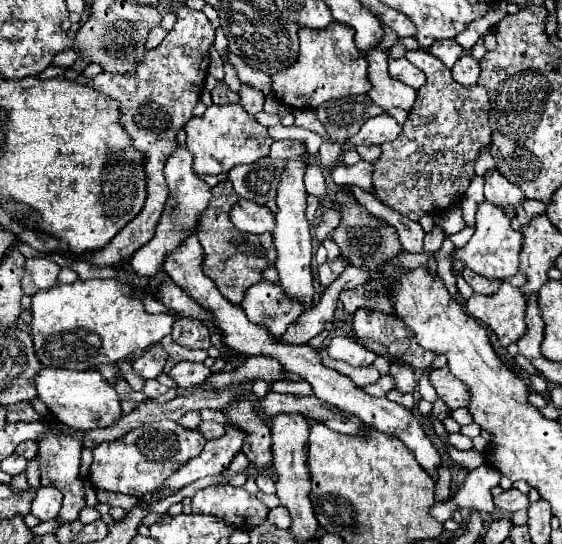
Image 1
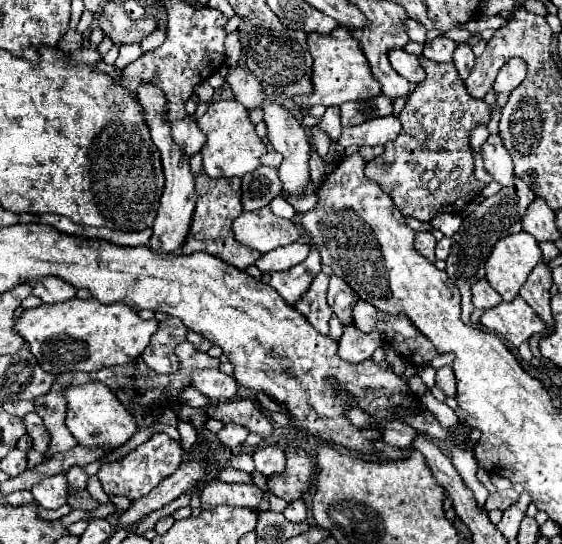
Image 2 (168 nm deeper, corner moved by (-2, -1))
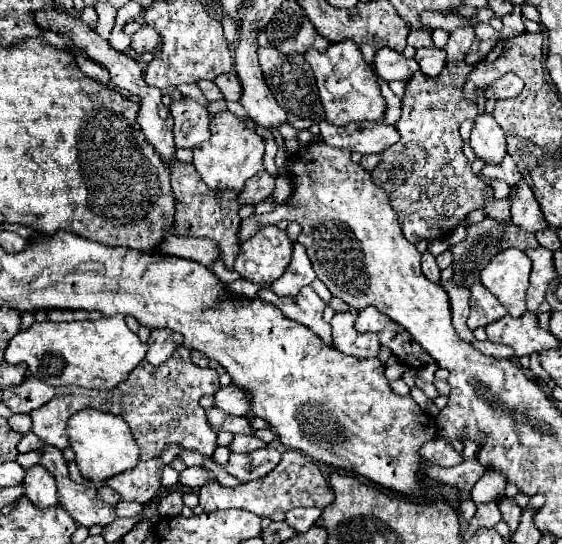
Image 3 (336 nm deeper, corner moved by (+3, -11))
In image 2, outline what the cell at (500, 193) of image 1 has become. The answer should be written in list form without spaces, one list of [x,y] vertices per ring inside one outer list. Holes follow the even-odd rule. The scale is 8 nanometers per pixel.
[[[493,135],[483,143],[481,155],[485,161],[485,171],[493,177],[493,181],[497,181],[501,187],[507,187],[511,185],[511,181],[515,181],[513,161],[509,153],[503,149],[503,141],[499,135]]]

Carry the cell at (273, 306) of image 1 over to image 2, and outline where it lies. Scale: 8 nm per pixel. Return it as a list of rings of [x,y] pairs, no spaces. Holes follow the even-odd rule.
[[[311,249],[311,255],[287,269],[287,271],[279,271],[279,273],[265,273],[261,277],[263,283],[271,285],[291,307],[295,307],[295,301],[299,297],[303,297],[303,293],[307,293],[307,289],[311,287],[311,281],[315,279],[315,275],[321,271],[321,257],[317,249]]]

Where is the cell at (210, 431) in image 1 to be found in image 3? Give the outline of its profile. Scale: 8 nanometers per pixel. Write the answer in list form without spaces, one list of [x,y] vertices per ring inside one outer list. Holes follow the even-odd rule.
[[[234,435],[234,441],[230,443],[230,451],[236,451],[236,453],[250,453],[262,447],[266,447],[266,443],[256,435]]]

